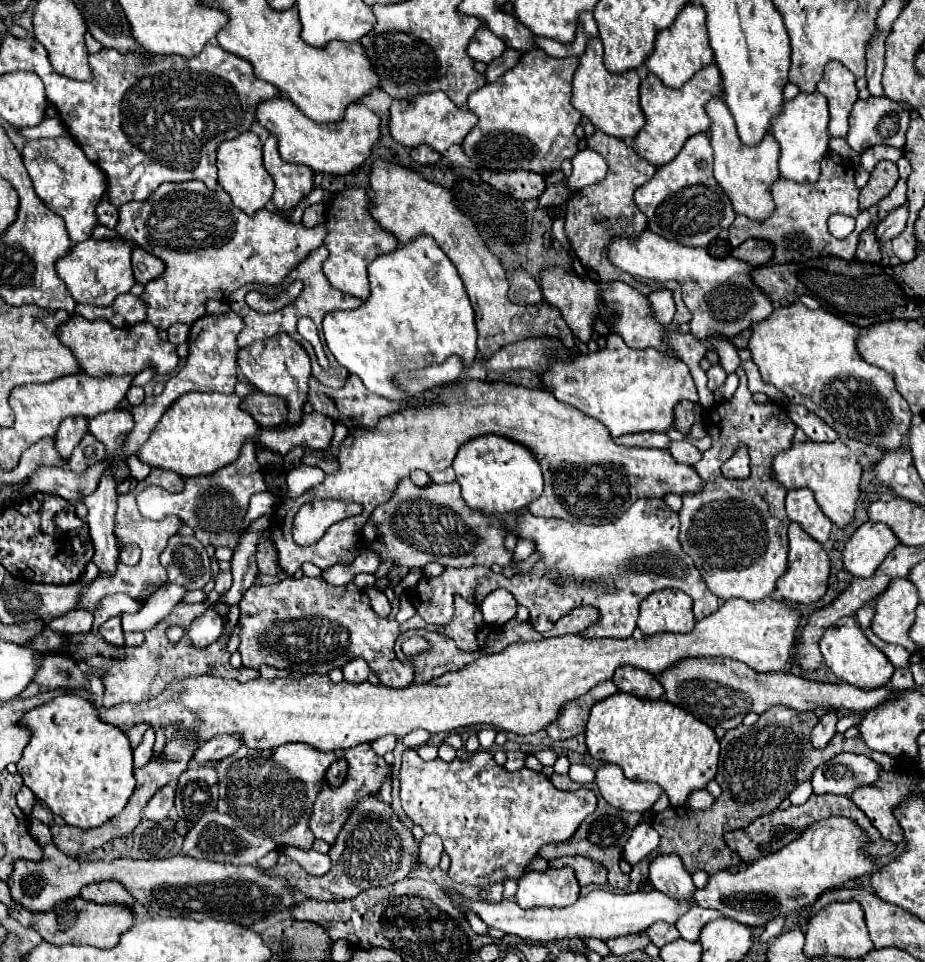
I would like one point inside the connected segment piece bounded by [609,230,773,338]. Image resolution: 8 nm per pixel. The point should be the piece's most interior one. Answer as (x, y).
(726, 312)

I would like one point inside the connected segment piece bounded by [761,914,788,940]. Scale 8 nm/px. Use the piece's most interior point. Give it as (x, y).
(775, 925)

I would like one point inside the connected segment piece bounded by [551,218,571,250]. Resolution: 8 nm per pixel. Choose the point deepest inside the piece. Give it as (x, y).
(558, 232)

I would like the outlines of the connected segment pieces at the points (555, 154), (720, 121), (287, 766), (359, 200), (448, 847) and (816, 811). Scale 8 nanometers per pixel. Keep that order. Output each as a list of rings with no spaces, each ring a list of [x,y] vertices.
[[[529,50],[529,52],[525,52],[525,54],[521,56],[521,60],[513,66],[513,70],[507,70],[507,72],[505,72],[501,78],[497,78],[495,82],[485,84],[485,86],[481,86],[479,90],[475,90],[475,92],[469,96],[469,110],[471,110],[473,114],[479,116],[479,122],[477,122],[477,126],[465,136],[465,140],[463,140],[463,144],[461,144],[463,150],[465,150],[465,154],[471,158],[471,162],[473,162],[477,168],[487,168],[487,170],[491,170],[491,172],[503,172],[503,170],[529,170],[529,172],[541,174],[541,176],[547,176],[549,172],[559,170],[563,160],[573,158],[573,156],[577,154],[577,150],[579,150],[579,148],[577,148],[579,138],[575,136],[575,128],[577,128],[577,124],[581,122],[581,114],[571,106],[569,100],[571,100],[571,82],[573,82],[573,74],[575,74],[577,66],[579,66],[579,58],[575,58],[575,56],[551,58],[551,56],[547,56],[543,50]]]
[[[713,98],[707,104],[707,114],[713,122],[709,138],[711,138],[713,152],[715,152],[715,180],[729,196],[735,214],[743,214],[743,216],[747,216],[751,220],[759,220],[759,222],[767,220],[775,210],[775,202],[771,198],[771,186],[781,176],[779,168],[777,168],[779,144],[775,142],[775,138],[771,134],[767,134],[759,146],[755,146],[755,148],[743,146],[743,142],[737,136],[733,116],[721,98]]]
[[[241,746],[233,756],[219,762],[207,762],[219,772],[219,804],[217,810],[239,822],[245,830],[275,838],[277,846],[297,846],[309,850],[315,836],[309,830],[313,798],[323,786],[327,768],[337,754],[319,754],[311,746],[281,746],[279,750],[247,750]]]
[[[347,188],[343,192],[333,194],[333,200],[329,202],[329,214],[327,214],[327,238],[325,248],[329,250],[327,264],[323,264],[325,276],[331,282],[333,288],[357,296],[365,300],[369,296],[369,280],[367,280],[367,266],[381,254],[393,252],[397,248],[397,238],[393,238],[391,232],[383,230],[375,218],[371,216],[371,198],[363,188]]]
[[[407,748],[403,752],[399,780],[405,814],[413,820],[413,824],[423,826],[427,834],[435,832],[441,836],[443,848],[451,858],[449,878],[461,886],[483,888],[489,882],[519,878],[525,872],[527,862],[535,858],[535,850],[539,850],[539,846],[565,842],[567,838],[571,838],[583,818],[597,806],[597,796],[591,790],[557,790],[541,772],[531,772],[527,768],[507,772],[503,766],[497,766],[493,754],[485,750],[475,752],[469,760],[443,762],[441,758],[437,758],[433,762],[425,762],[419,758],[417,750]]]
[[[813,794],[813,796],[811,796],[805,804],[801,804],[801,806],[789,806],[787,810],[775,810],[775,812],[771,812],[771,814],[765,814],[765,816],[757,818],[755,822],[751,822],[747,828],[725,832],[723,838],[725,838],[725,844],[727,844],[731,850],[735,850],[745,864],[751,864],[751,862],[755,862],[757,858],[767,856],[769,852],[775,852],[775,850],[783,848],[785,844],[789,844],[791,840],[795,840],[805,828],[809,828],[811,824],[815,824],[815,822],[819,822],[819,820],[823,820],[823,818],[829,818],[829,816],[845,816],[845,818],[851,818],[857,826],[861,826],[863,830],[867,830],[867,838],[871,840],[869,854],[873,854],[873,856],[887,856],[887,854],[891,854],[891,852],[895,850],[895,844],[889,842],[889,840],[885,840],[885,838],[881,838],[881,834],[871,826],[869,818],[867,818],[857,806],[853,806],[851,798],[847,798],[847,796],[837,796],[837,794],[819,794],[819,796]]]

